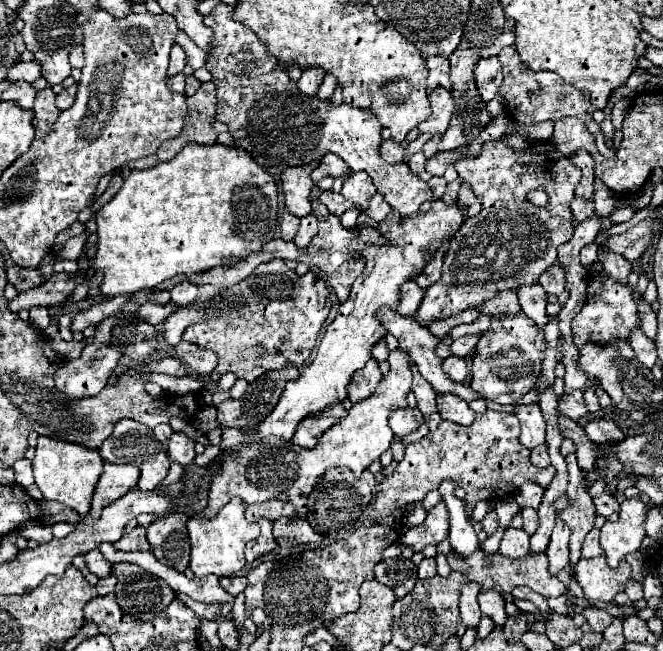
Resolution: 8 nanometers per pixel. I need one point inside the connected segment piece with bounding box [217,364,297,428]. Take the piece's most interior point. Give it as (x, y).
(261, 396)

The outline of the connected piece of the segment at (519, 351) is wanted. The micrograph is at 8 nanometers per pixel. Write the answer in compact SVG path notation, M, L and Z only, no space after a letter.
M523 312L515 316L491 318L491 326L481 334L479 350L473 356L471 388L475 388L475 392L479 392L487 400L515 406L535 386L541 372L543 350L543 332Z

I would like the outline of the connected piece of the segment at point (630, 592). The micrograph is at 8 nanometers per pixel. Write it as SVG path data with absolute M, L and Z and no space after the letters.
M631 578L631 580L627 582L627 586L625 586L625 594L629 596L629 600L631 600L631 602L641 600L641 598L643 598L643 584Z

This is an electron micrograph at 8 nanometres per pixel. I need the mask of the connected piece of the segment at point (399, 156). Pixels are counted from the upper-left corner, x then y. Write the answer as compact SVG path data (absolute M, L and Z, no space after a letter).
M413 128L407 138L403 142L395 142L395 140L383 140L381 146L379 146L379 152L381 152L381 158L389 164L395 164L395 162L403 162L403 154L405 154L405 148L411 140L417 138L417 128Z

